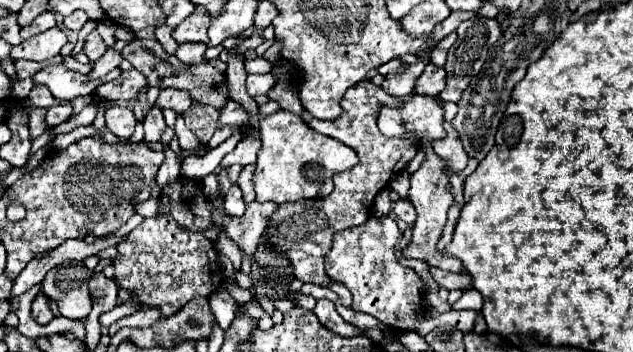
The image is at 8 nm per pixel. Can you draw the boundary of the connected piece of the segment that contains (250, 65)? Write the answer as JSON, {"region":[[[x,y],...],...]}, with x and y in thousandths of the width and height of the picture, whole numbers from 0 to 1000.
{"region":[[[403,165],[403,170],[387,170],[387,199],[390,210],[422,210],[428,205],[428,182],[419,165]]]}

